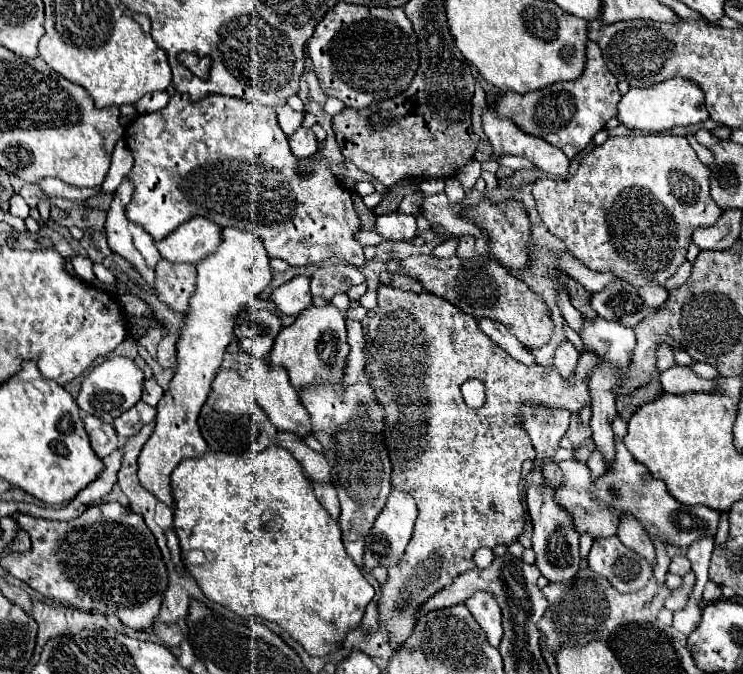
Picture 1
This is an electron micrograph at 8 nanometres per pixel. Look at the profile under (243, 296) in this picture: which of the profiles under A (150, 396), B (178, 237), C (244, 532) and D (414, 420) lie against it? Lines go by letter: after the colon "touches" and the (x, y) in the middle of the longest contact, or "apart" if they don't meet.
A: touches (160, 399)
B: touches (216, 249)
C: touches (174, 469)
D: apart

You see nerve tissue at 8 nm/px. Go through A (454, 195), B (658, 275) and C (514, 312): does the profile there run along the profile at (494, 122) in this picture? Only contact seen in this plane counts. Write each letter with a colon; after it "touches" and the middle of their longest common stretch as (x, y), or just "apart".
A: apart
B: touches (556, 177)
C: apart

